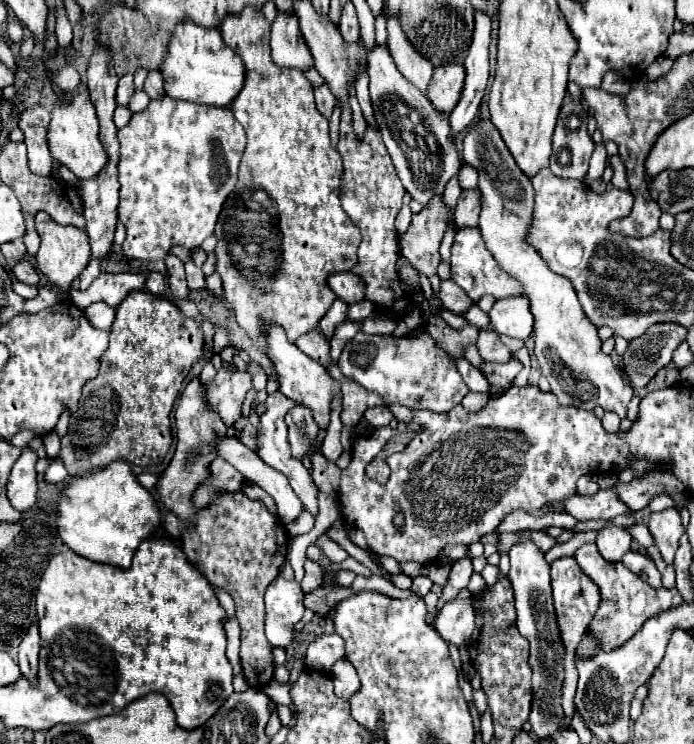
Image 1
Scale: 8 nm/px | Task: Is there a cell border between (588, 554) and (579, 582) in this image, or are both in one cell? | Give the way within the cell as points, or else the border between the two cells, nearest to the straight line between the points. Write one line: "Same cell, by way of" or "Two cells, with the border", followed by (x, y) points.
Two cells, with the border (573, 557), (576, 558), (576, 562), (580, 565), (582, 572), (587, 574), (588, 578), (591, 578), (592, 582), (600, 589), (601, 602), (592, 620)

